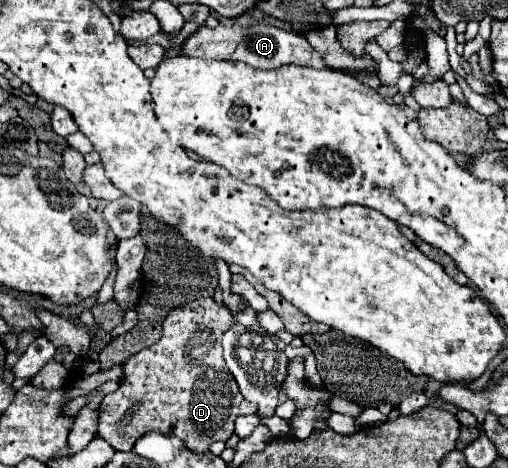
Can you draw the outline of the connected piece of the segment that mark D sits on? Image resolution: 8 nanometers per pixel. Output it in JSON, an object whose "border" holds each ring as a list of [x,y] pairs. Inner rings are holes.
{"border":[[[200,298],[190,302],[184,308],[172,310],[164,320],[164,332],[158,344],[140,350],[124,364],[124,376],[120,380],[120,388],[112,394],[106,394],[106,398],[100,404],[100,424],[98,424],[98,436],[104,438],[112,448],[120,452],[128,452],[136,440],[148,432],[162,432],[170,436],[178,436],[186,442],[190,450],[206,452],[210,444],[218,440],[228,440],[234,434],[234,420],[240,414],[256,414],[256,408],[246,402],[238,390],[238,384],[234,376],[228,372],[226,362],[222,358],[222,336],[226,330],[230,330],[236,324],[234,314],[226,304],[218,304],[214,298]],[[142,400],[138,410],[132,414],[132,422],[126,428],[118,428],[118,422],[124,418],[126,410],[136,402]]]}

